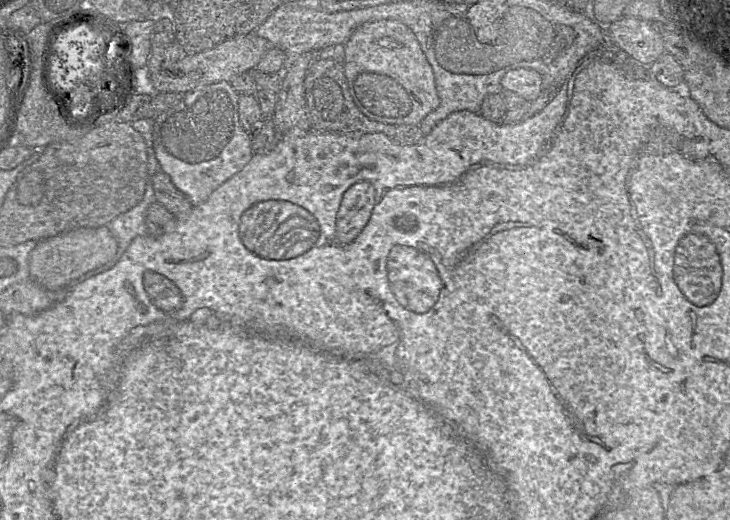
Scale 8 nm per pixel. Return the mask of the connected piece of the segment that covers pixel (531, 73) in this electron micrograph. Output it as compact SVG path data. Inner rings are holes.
M518 68L508 71L501 79L503 89L513 91L526 101L537 99L543 92L543 78L535 70Z

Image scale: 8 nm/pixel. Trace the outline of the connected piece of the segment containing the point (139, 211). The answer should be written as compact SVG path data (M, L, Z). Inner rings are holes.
M150 181L147 183L146 190L142 200L129 211L117 216L110 223L106 224L117 241L117 253L114 258L96 268L82 275L74 280L70 285L82 282L94 275L105 272L111 269L122 257L132 240L138 236L146 235L147 229L145 226L145 213L148 207L156 201L155 193Z

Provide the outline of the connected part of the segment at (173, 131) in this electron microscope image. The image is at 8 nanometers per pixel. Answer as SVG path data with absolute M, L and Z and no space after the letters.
M221 81L183 94L177 104L154 118L152 141L160 170L170 177L193 206L204 203L219 186L241 171L254 155L250 135L240 123L238 99L239 94L230 83Z

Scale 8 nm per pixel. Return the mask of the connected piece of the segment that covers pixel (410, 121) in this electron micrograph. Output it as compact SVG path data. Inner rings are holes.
M378 20L359 26L344 44L344 72L350 94L369 119L392 125L416 125L438 108L433 69L414 33L396 20Z

